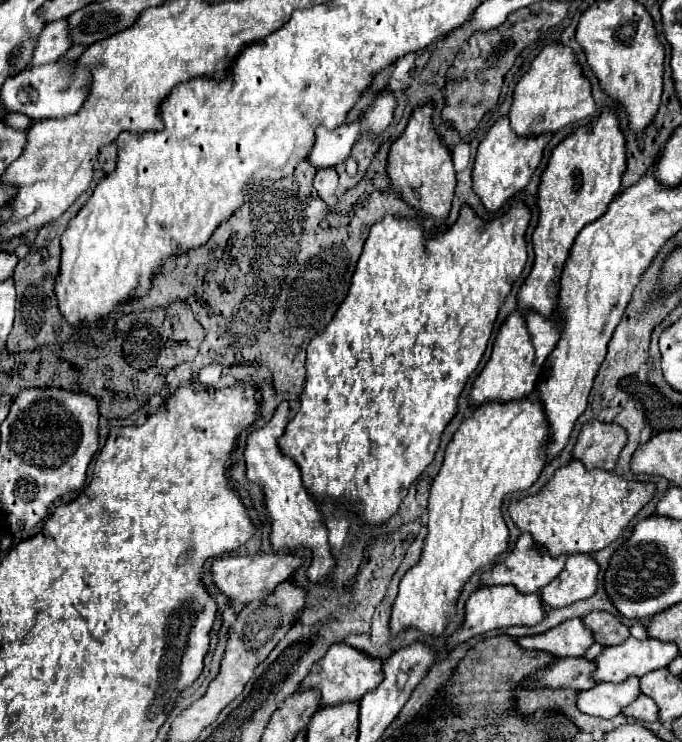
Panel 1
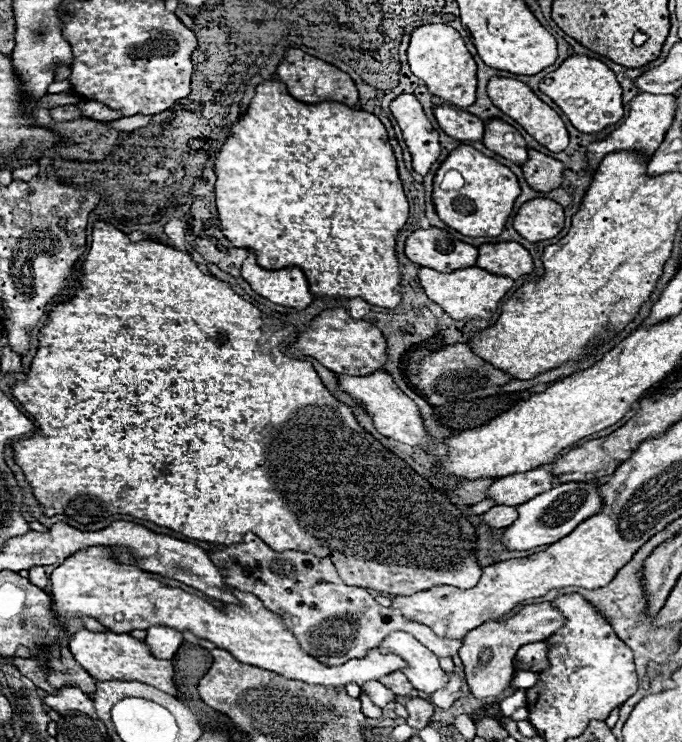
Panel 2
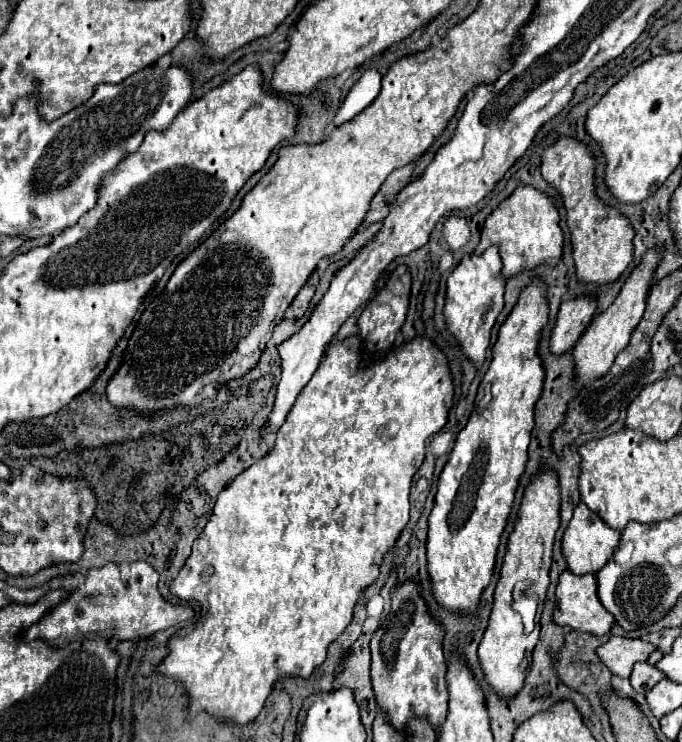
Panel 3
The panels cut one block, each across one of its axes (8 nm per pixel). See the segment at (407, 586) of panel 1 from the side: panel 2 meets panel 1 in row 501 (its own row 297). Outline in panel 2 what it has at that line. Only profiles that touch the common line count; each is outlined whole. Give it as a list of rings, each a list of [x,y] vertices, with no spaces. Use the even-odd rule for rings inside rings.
[[[478,266],[472,268],[460,268],[452,274],[442,274],[430,268],[420,268],[418,278],[422,282],[424,292],[428,298],[444,308],[444,312],[454,320],[490,320],[494,312],[498,310],[500,300],[506,296],[506,292],[514,286],[514,280],[508,276],[494,276]]]

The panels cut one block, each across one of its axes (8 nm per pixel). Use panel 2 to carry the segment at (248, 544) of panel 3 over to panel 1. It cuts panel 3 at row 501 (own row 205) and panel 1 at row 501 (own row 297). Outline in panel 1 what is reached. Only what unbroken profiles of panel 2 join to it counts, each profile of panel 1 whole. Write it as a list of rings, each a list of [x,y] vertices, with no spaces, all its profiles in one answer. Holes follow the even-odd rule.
[[[514,202],[506,214],[502,214],[500,218],[496,218],[492,222],[482,222],[472,212],[470,206],[464,206],[460,210],[458,220],[444,234],[436,235],[434,240],[429,240],[429,243],[423,238],[425,229],[422,224],[423,220],[420,218],[404,220],[404,218],[386,216],[382,222],[378,222],[370,228],[370,234],[366,238],[364,252],[356,264],[356,272],[352,276],[352,284],[350,284],[346,300],[340,304],[338,312],[334,314],[330,324],[318,336],[314,336],[312,342],[308,344],[306,384],[304,384],[304,392],[300,396],[300,408],[294,414],[294,418],[288,422],[282,438],[278,440],[282,454],[290,456],[298,464],[298,468],[302,468],[302,482],[316,502],[322,502],[324,498],[342,500],[360,518],[360,522],[364,526],[372,526],[372,528],[386,522],[398,510],[400,502],[408,494],[408,488],[418,480],[418,476],[424,472],[424,468],[432,462],[432,458],[438,450],[438,444],[440,444],[440,434],[446,428],[446,424],[452,420],[452,416],[456,414],[458,396],[460,396],[466,380],[476,370],[478,362],[482,360],[482,356],[486,352],[498,310],[500,310],[506,294],[510,292],[512,284],[516,282],[516,278],[524,270],[524,264],[526,264],[524,232],[526,232],[528,222],[530,222],[528,208],[522,202]]]

